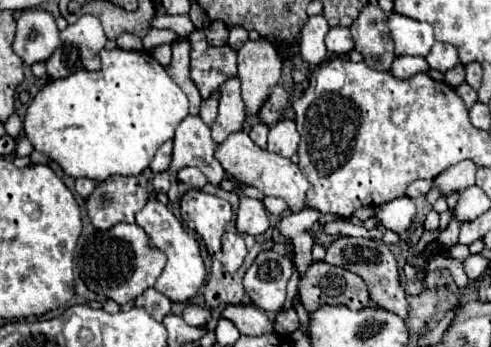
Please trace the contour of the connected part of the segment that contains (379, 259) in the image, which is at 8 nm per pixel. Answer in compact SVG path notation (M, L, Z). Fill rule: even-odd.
M339 237L335 239L329 247L327 247L327 255L325 255L325 263L331 263L331 265L337 265L337 267L343 267L343 269L349 269L353 273L357 273L359 277L363 277L363 281L367 283L369 287L369 293L371 293L371 299L387 309L387 311L393 311L397 313L399 317L403 317L403 320L408 321L408 302L405 297L405 291L401 287L401 271L399 271L399 265L397 265L397 259L395 255L389 251L389 247L383 243L383 241L375 241L375 239L363 239L363 237Z

